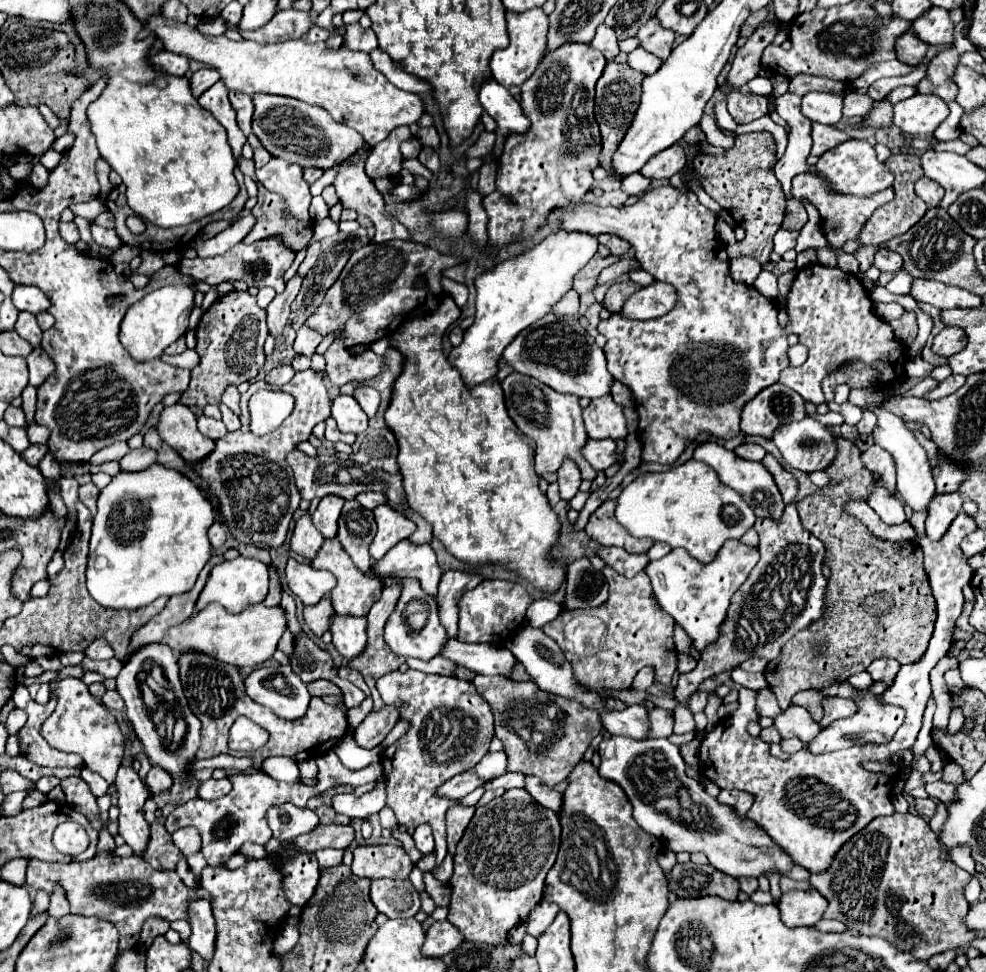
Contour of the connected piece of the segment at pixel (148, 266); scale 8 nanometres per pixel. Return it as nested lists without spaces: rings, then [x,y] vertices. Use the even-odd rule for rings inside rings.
[[[142,252],[140,256],[142,256],[142,264],[136,270],[138,274],[150,276],[150,274],[154,274],[156,270],[160,270],[164,266],[164,260],[162,260],[162,256],[158,252]]]

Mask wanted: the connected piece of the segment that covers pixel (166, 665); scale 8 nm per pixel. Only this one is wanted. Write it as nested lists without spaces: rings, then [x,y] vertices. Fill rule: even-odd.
[[[148,644],[140,646],[140,650],[134,650],[122,664],[122,670],[116,678],[116,690],[126,704],[126,720],[132,724],[136,740],[150,756],[150,762],[166,770],[182,786],[188,786],[192,778],[190,764],[200,748],[200,720],[188,710],[172,648],[166,644]],[[178,720],[186,724],[182,736],[174,734]]]

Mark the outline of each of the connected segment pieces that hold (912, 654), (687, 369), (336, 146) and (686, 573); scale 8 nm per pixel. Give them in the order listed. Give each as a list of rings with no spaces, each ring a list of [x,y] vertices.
[[[837,438],[838,452],[832,468],[824,468],[830,478],[830,484],[818,488],[814,494],[796,502],[802,524],[824,542],[826,558],[824,562],[830,566],[832,576],[828,578],[828,614],[820,622],[808,626],[796,634],[796,638],[788,640],[780,658],[776,658],[766,667],[766,682],[778,698],[780,708],[788,708],[790,700],[796,692],[816,688],[824,690],[828,686],[846,682],[850,676],[866,670],[876,658],[894,658],[900,664],[918,662],[930,642],[932,626],[936,620],[936,608],[932,602],[932,594],[928,590],[928,580],[922,570],[922,550],[916,542],[884,542],[878,540],[860,520],[850,514],[844,514],[842,504],[852,498],[868,498],[868,484],[872,480],[872,472],[864,468],[860,460],[858,446],[844,438]]]
[[[662,186],[648,190],[636,204],[620,208],[596,208],[586,202],[572,204],[564,210],[562,226],[592,236],[612,234],[630,242],[636,250],[636,260],[654,279],[672,284],[678,292],[676,306],[660,318],[628,320],[622,312],[600,320],[598,332],[606,338],[604,354],[608,372],[630,388],[634,406],[640,416],[638,434],[642,440],[642,454],[646,462],[670,466],[686,450],[686,446],[700,434],[710,432],[718,438],[732,438],[740,432],[740,410],[744,402],[754,398],[764,386],[776,384],[780,372],[788,366],[788,342],[778,324],[778,310],[772,300],[762,296],[756,288],[744,286],[728,278],[726,246],[716,242],[714,212],[704,208],[694,192]]]
[[[254,94],[252,98],[254,98],[252,132],[268,148],[272,156],[278,156],[286,162],[296,162],[302,168],[316,166],[328,170],[336,166],[340,160],[344,160],[346,154],[352,154],[360,146],[364,146],[364,138],[356,130],[332,120],[332,116],[320,106],[272,94]]]
[[[726,540],[716,558],[708,564],[696,562],[686,554],[684,548],[672,548],[664,558],[650,562],[646,574],[652,580],[654,596],[664,612],[668,612],[686,630],[696,650],[702,650],[708,642],[714,642],[718,638],[718,626],[726,618],[732,594],[748,578],[758,558],[758,548],[752,548],[742,540]]]

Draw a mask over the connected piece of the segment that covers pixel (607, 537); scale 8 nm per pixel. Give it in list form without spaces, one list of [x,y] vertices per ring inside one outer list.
[[[606,500],[588,520],[586,524],[586,534],[602,544],[602,546],[620,546],[626,552],[634,552],[634,554],[644,554],[650,546],[652,540],[648,538],[634,538],[632,534],[628,534],[628,530],[624,530],[616,518],[614,518],[614,500]]]

